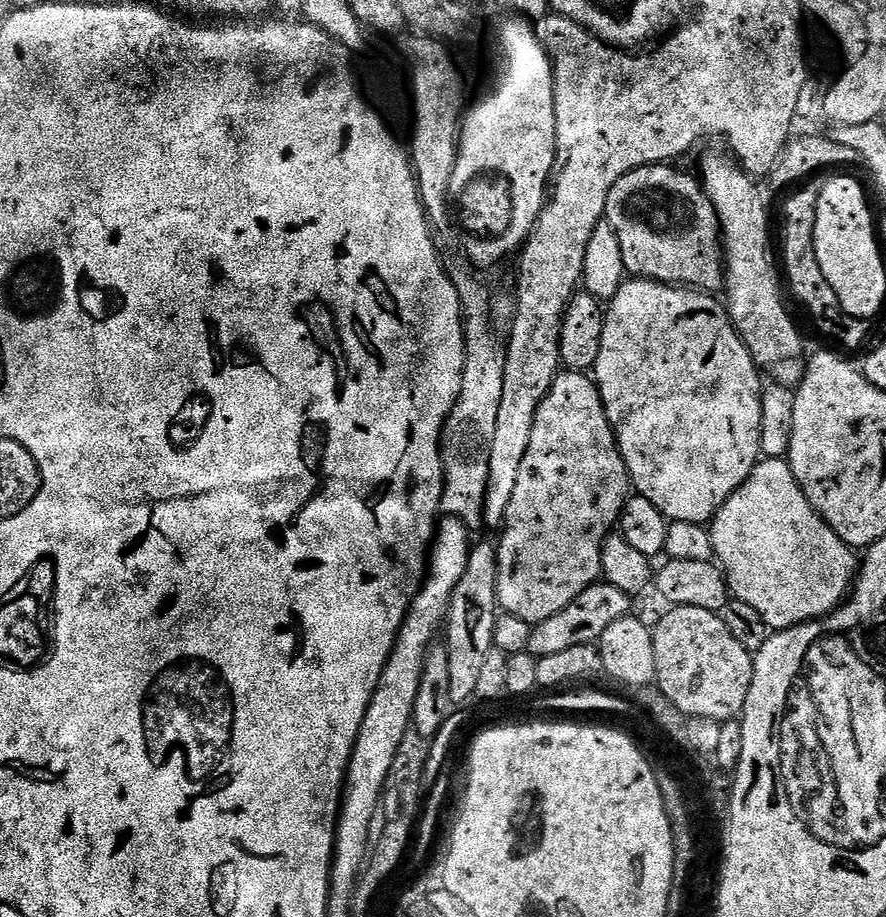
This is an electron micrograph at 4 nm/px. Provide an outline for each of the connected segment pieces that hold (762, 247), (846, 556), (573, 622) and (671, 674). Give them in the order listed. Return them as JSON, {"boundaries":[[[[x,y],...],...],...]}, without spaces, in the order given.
{"boundaries":[[[[728,154],[706,157],[700,164],[698,176],[720,220],[726,265],[726,293],[728,292],[726,307],[732,318],[732,325],[736,327],[743,344],[750,350],[751,358],[761,373],[767,377],[769,375],[768,378],[773,383],[797,387],[804,376],[806,351],[804,352],[804,344],[795,324],[780,301],[780,284],[776,281],[778,268],[777,265],[776,268],[772,265],[772,256],[768,253],[768,212],[764,209],[764,200],[760,197],[759,190],[756,189],[757,181],[739,167],[737,161]]],[[[761,459],[760,463],[756,465],[756,469],[750,474],[750,478],[746,478],[746,482],[742,482],[742,486],[716,511],[715,516],[713,516],[710,521],[710,531],[712,534],[712,551],[715,559],[718,561],[719,567],[723,571],[724,577],[728,579],[729,593],[731,593],[735,599],[746,602],[746,606],[754,606],[754,610],[758,610],[758,614],[762,614],[762,622],[766,622],[766,626],[770,630],[793,628],[794,626],[805,624],[811,620],[823,620],[824,617],[829,616],[835,608],[839,608],[840,605],[848,599],[849,592],[852,591],[852,586],[858,571],[857,553],[849,544],[842,542],[842,538],[838,538],[838,534],[834,534],[834,530],[830,530],[830,526],[826,521],[810,506],[806,494],[802,494],[798,482],[790,470],[787,459]]],[[[597,582],[582,590],[566,610],[558,610],[554,618],[548,618],[546,622],[535,625],[530,634],[527,652],[534,657],[549,656],[559,654],[562,650],[570,650],[572,646],[582,646],[583,644],[596,644],[618,622],[623,616],[629,615],[630,598],[618,586],[610,586],[607,582]]],[[[675,606],[652,628],[654,642],[654,660],[656,662],[655,683],[659,690],[678,708],[685,717],[712,719],[719,722],[735,720],[746,706],[746,694],[750,694],[752,681],[753,653],[745,650],[735,640],[734,634],[726,630],[723,618],[710,610],[698,610],[698,606]]]]}

